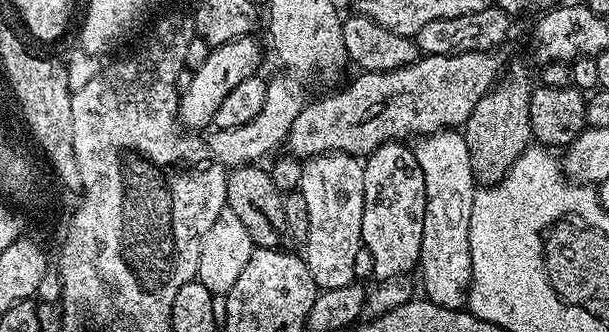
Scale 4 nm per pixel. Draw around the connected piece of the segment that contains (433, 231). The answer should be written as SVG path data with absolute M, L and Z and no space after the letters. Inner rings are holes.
M445 128L425 134L415 143L418 168L426 180L426 220L422 224L422 252L418 263L418 275L424 285L423 297L429 302L451 310L461 309L468 300L468 286L472 283L470 264L470 212L474 208L474 196L478 183L470 168L470 151L466 149L463 133L456 128Z

